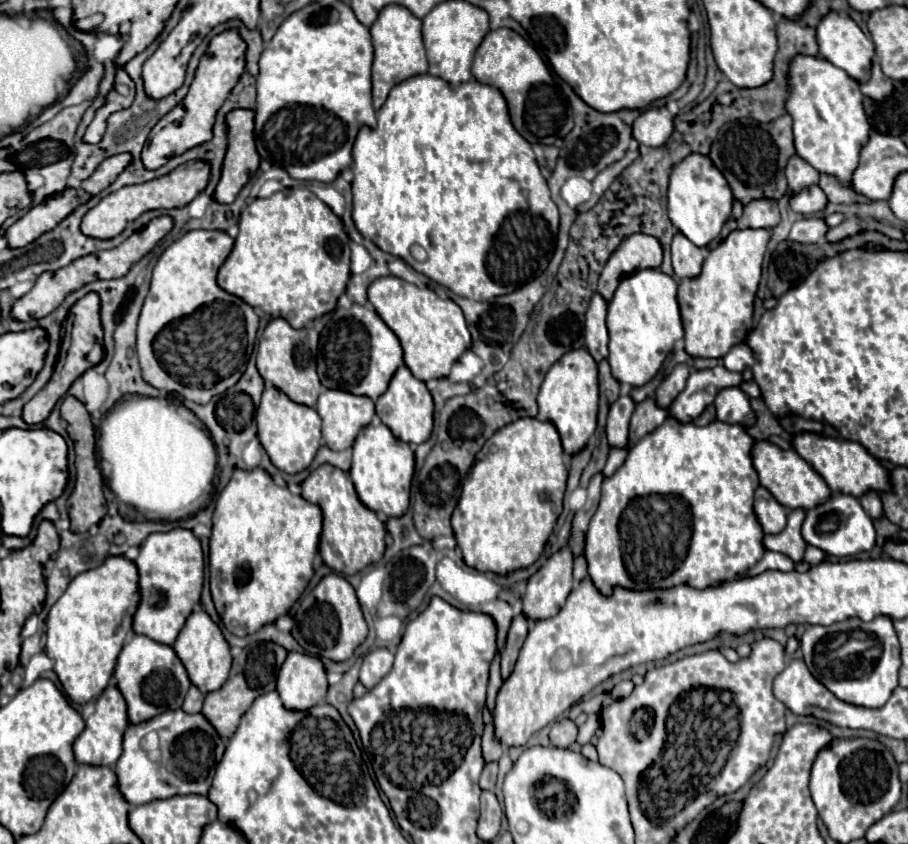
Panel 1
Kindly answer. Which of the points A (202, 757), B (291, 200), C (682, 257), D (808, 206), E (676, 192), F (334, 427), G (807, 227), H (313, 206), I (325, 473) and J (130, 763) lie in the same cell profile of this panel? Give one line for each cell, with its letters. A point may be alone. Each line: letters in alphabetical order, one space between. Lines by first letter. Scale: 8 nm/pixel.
A J
B H
C
D
E
F
G
I

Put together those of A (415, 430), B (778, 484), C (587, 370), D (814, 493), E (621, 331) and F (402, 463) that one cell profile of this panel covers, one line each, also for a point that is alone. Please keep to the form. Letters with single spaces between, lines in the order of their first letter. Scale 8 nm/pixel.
A
B D
C
E
F

